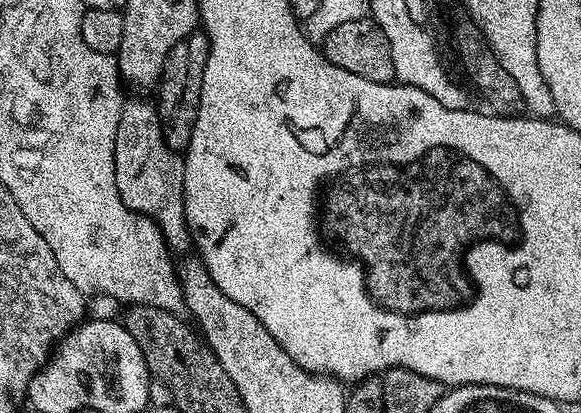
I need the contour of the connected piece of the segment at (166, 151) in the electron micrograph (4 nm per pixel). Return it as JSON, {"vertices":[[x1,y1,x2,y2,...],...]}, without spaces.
{"vertices":[[135,97,124,100,121,119,117,123,117,139,113,143,113,163,115,164,115,182,117,195,135,213,145,215,161,231,167,241,167,247,172,254,179,255,188,248,192,248,191,232,187,226,185,215,185,167,183,166,184,154,174,153,176,150,167,145,165,141,165,126,159,122,159,113,147,101]]}

